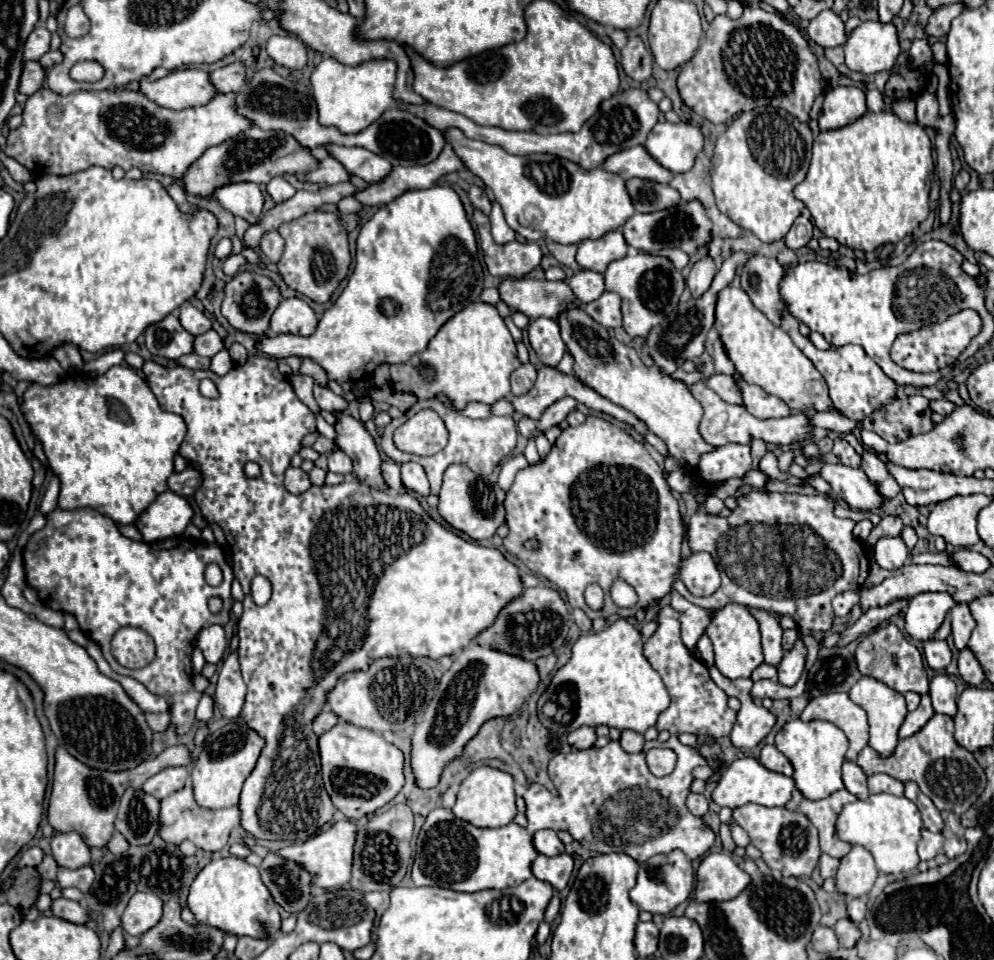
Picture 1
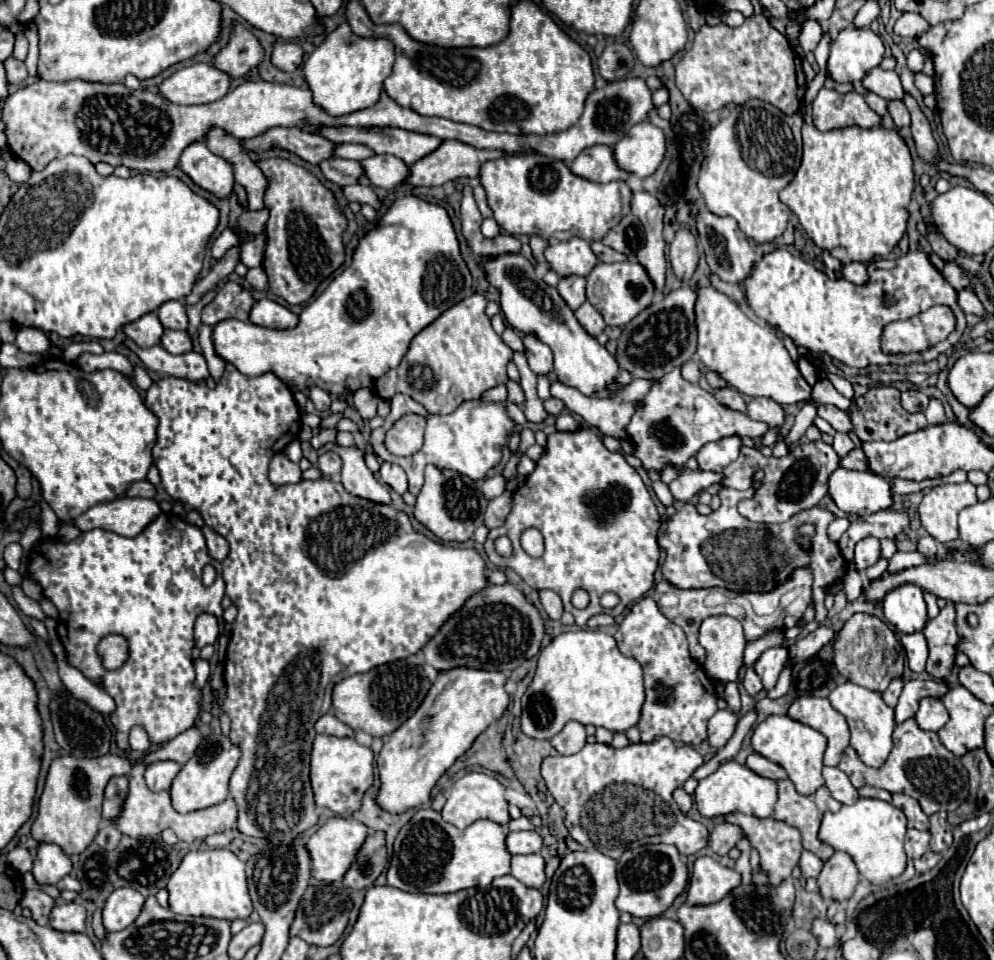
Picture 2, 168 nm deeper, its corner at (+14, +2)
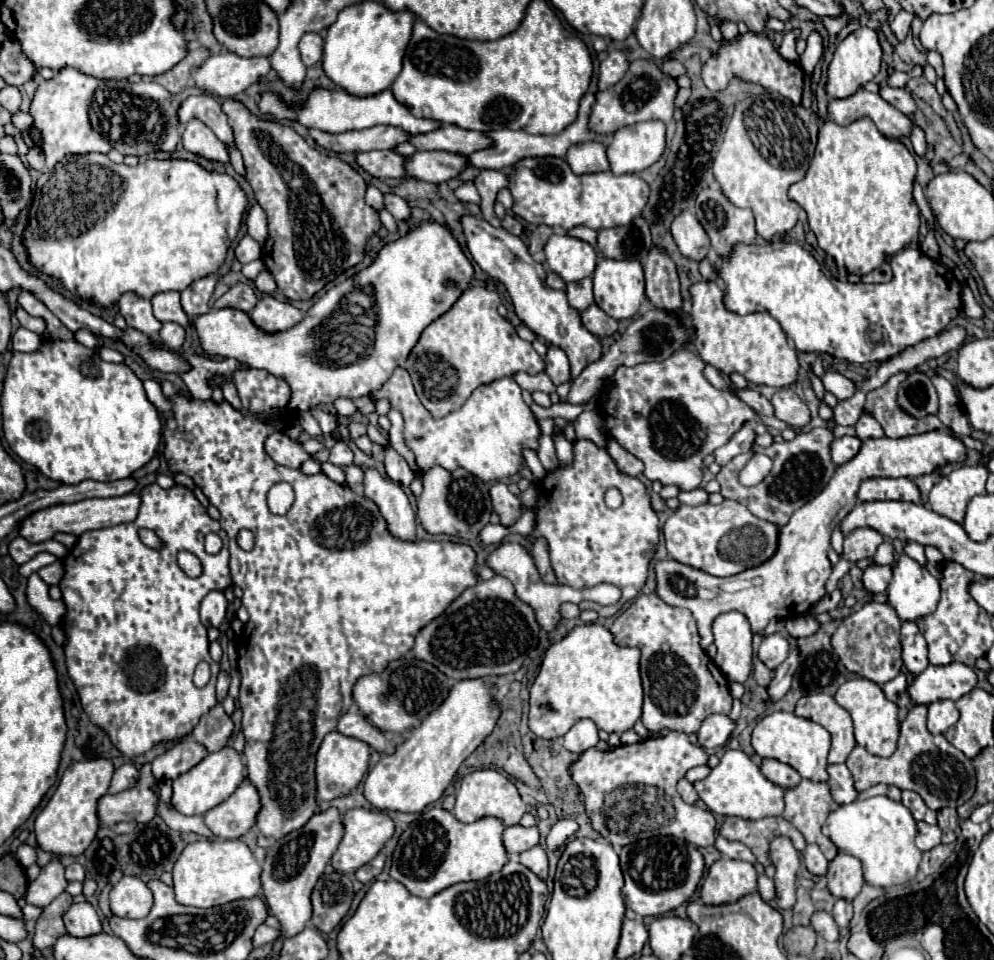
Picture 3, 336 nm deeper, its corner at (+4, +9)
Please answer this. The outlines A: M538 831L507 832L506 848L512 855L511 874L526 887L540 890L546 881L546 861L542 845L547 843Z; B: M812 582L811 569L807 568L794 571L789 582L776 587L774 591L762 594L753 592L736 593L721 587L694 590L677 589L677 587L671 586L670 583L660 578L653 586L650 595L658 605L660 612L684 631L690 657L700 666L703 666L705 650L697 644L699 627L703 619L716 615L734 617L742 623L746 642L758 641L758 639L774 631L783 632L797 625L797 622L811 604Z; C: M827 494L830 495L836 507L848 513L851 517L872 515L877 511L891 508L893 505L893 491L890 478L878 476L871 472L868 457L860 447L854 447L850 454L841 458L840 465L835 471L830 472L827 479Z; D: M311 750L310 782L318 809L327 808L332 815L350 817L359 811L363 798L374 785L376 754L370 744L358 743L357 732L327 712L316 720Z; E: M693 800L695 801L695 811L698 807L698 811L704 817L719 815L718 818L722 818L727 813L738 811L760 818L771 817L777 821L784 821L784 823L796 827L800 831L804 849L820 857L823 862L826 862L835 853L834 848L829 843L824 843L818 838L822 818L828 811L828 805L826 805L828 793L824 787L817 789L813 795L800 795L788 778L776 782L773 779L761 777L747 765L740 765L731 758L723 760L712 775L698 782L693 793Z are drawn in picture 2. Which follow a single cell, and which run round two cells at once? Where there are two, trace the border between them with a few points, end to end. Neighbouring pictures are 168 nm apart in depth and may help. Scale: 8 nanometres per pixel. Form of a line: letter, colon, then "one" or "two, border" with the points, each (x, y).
A: two, border (542, 853), (520, 853), (512, 856)
B: one
C: two, border (838, 466), (854, 470), (870, 472)
D: two, border (315, 734), (325, 733), (335, 736), (356, 737)
E: two, border (777, 782), (775, 800), (772, 817)

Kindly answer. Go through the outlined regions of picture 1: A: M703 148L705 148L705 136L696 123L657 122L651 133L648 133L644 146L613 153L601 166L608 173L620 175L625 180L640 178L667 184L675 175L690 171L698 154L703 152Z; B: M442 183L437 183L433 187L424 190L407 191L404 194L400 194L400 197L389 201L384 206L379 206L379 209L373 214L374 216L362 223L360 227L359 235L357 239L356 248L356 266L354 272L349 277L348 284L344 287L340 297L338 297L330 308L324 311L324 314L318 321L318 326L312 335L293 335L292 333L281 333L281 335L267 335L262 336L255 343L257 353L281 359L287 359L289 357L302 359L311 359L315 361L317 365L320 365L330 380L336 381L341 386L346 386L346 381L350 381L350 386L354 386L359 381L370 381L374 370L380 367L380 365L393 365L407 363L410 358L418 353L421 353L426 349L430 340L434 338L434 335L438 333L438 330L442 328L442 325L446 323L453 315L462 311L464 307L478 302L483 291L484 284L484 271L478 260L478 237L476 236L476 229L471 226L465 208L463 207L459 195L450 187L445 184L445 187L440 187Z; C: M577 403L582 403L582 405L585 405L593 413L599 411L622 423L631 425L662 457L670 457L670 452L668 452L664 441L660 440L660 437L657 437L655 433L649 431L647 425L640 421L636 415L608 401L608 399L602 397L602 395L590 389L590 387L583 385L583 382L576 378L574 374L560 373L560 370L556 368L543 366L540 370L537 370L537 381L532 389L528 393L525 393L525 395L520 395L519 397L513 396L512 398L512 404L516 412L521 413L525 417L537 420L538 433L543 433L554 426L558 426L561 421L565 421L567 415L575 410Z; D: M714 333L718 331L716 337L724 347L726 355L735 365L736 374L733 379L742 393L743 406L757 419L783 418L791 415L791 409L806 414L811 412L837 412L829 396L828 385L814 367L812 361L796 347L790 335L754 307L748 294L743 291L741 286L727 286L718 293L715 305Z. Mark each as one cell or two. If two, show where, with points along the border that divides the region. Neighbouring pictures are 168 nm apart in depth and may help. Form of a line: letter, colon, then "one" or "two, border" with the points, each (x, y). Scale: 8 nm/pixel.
A: two, border (642, 146), (658, 161), (674, 175)
B: one
C: two, border (577, 402), (571, 396), (564, 396), (553, 402), (537, 420)
D: two, border (736, 372), (749, 384), (759, 385), (768, 393), (777, 396), (790, 409)

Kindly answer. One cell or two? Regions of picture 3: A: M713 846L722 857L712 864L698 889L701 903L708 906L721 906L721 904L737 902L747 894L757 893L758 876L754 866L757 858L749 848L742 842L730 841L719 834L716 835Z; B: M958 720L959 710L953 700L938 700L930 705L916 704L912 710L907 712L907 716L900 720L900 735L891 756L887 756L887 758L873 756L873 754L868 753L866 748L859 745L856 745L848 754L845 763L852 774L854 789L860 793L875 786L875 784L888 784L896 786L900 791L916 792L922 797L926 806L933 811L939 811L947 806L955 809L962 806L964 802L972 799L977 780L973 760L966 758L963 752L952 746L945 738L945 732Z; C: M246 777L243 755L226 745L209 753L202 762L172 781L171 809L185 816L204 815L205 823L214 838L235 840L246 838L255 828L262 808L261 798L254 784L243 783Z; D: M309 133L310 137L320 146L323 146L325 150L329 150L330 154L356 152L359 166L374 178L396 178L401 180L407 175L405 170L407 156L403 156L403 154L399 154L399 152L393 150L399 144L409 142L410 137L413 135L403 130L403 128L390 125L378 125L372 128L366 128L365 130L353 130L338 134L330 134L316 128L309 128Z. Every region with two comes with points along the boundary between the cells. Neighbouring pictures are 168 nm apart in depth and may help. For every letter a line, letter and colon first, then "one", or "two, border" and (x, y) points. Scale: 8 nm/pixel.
A: two, border (722, 857), (744, 859), (753, 865)
B: two, border (927, 705), (927, 729), (931, 733), (941, 733), (944, 735)
C: two, border (243, 783), (227, 798), (203, 814)
D: two, border (392, 149), (372, 149), (357, 153)

